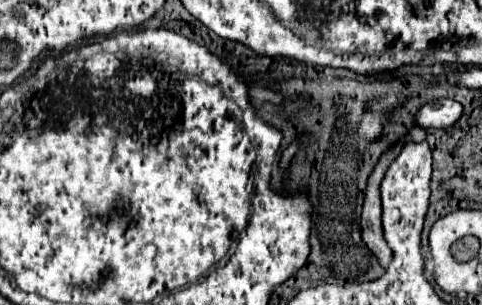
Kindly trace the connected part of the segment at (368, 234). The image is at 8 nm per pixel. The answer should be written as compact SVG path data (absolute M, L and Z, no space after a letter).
M413 127L397 145L393 145L383 159L379 159L375 171L369 177L367 183L367 193L365 193L365 203L363 203L363 215L361 215L361 225L363 225L363 241L367 247L379 257L379 263L383 267L389 267L391 263L391 249L387 247L387 241L383 239L383 225L381 225L381 199L379 199L379 183L383 181L383 175L387 173L387 167L393 163L393 159L399 155L399 149L403 149L405 143L415 141L421 143L425 139L425 129Z

